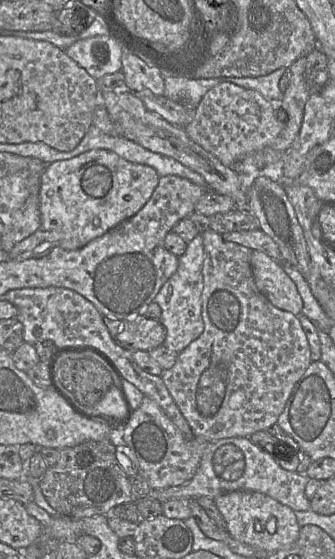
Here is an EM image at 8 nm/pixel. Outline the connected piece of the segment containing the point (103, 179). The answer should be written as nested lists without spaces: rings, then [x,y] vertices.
[[[105,149],[46,164],[39,193],[40,229],[60,232],[58,246],[63,249],[80,249],[134,216],[151,198],[159,180],[152,167],[129,162]]]

